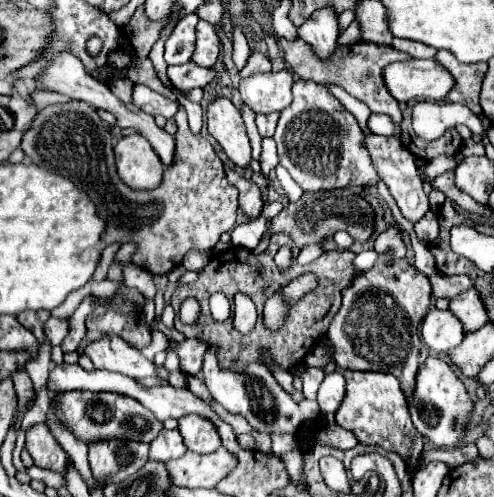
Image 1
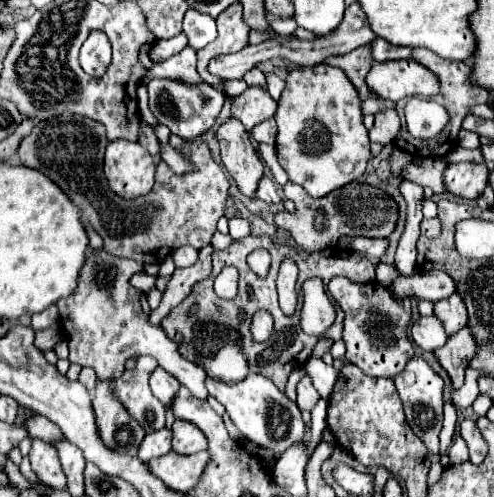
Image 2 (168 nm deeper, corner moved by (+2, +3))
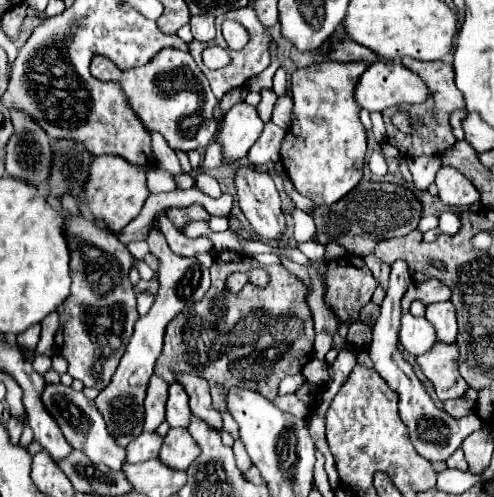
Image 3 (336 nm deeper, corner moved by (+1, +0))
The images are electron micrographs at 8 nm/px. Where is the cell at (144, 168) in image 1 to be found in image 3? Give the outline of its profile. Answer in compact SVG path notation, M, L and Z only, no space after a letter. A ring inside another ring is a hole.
M97 156L89 170L89 180L85 190L77 198L81 214L91 214L93 218L101 218L115 232L125 228L135 216L139 216L145 200L149 198L145 168L127 162L121 156Z

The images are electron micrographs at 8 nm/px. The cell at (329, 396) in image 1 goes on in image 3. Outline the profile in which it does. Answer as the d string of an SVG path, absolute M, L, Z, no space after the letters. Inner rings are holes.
M311 358L305 366L303 366L303 376L315 384L315 386L325 386L329 382L329 372L327 372L327 362L319 360L319 358Z

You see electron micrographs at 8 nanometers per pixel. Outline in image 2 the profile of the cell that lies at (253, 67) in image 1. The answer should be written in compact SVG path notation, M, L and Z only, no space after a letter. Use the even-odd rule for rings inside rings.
M268 73L268 93L274 97L274 99L280 99L280 93L284 89L284 81L280 77L276 77L274 73Z

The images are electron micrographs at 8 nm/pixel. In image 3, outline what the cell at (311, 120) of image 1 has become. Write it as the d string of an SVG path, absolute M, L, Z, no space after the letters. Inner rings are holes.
M323 62L291 76L293 116L291 128L281 144L281 162L299 194L317 206L333 204L353 190L365 166L367 132L359 120L361 106L355 102L355 86L367 64Z

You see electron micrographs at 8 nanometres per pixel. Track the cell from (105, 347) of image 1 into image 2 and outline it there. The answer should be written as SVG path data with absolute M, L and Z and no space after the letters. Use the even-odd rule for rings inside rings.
M158 367L152 375L150 375L150 387L152 387L152 393L162 401L162 405L166 409L170 409L178 389L180 389L180 383L170 375L166 373L162 367Z

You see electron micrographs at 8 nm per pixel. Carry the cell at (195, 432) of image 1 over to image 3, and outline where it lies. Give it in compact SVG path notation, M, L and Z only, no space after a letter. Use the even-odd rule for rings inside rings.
M169 428L159 460L171 468L187 470L189 464L201 454L201 448L193 440L187 428Z

